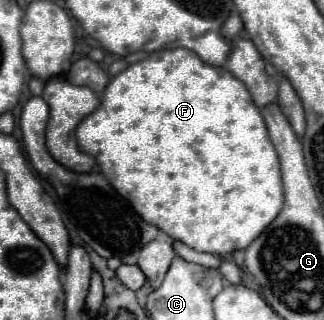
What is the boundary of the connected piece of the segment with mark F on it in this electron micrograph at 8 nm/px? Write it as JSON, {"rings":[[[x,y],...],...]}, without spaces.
{"rings":[[[188,48],[152,52],[148,58],[128,66],[118,76],[114,76],[102,94],[100,106],[90,116],[86,116],[86,120],[82,120],[82,124],[78,124],[76,140],[78,140],[78,146],[82,148],[82,152],[96,158],[100,172],[106,176],[106,180],[110,180],[110,184],[116,188],[116,192],[124,200],[130,202],[130,206],[142,216],[142,220],[146,220],[148,224],[154,224],[156,228],[166,232],[172,240],[184,242],[186,246],[190,246],[198,252],[224,256],[234,250],[244,250],[252,240],[256,240],[266,230],[266,226],[278,216],[278,212],[282,210],[282,204],[284,204],[278,156],[276,156],[276,150],[268,138],[268,130],[262,120],[262,114],[254,106],[248,88],[238,78],[234,78],[228,70],[204,64]]]}

